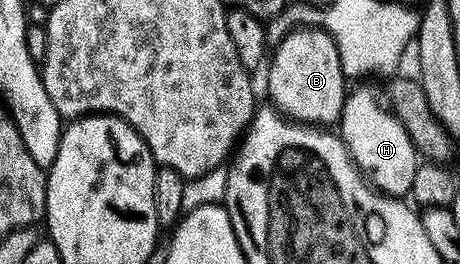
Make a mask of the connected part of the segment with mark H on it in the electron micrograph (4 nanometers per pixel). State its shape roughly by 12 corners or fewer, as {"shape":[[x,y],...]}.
{"shape":[[368,90],[344,99],[338,134],[381,194],[411,195],[416,145]]}

